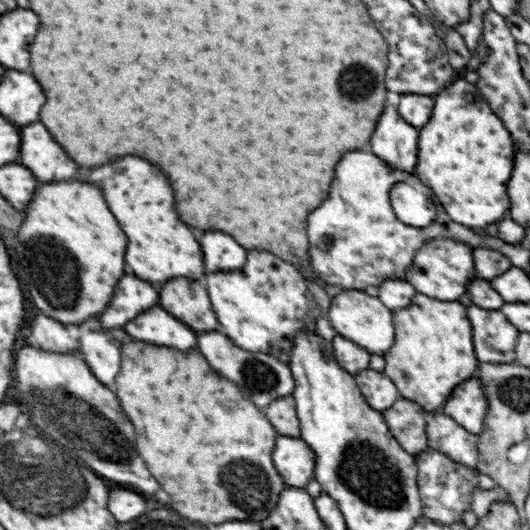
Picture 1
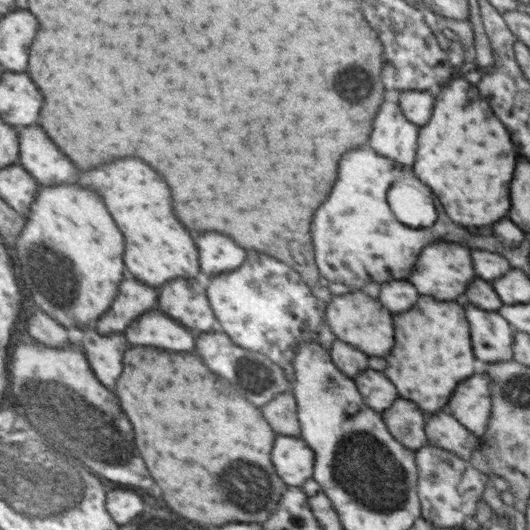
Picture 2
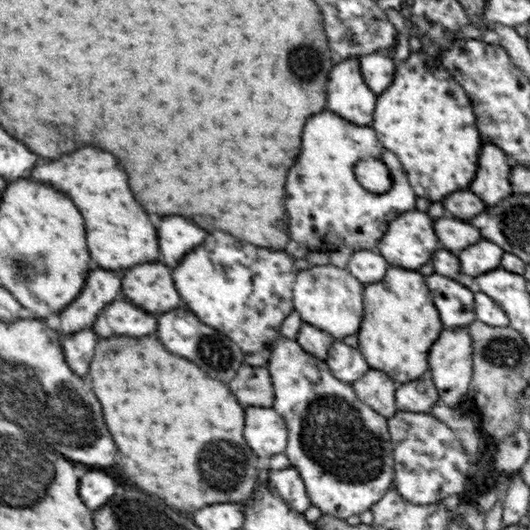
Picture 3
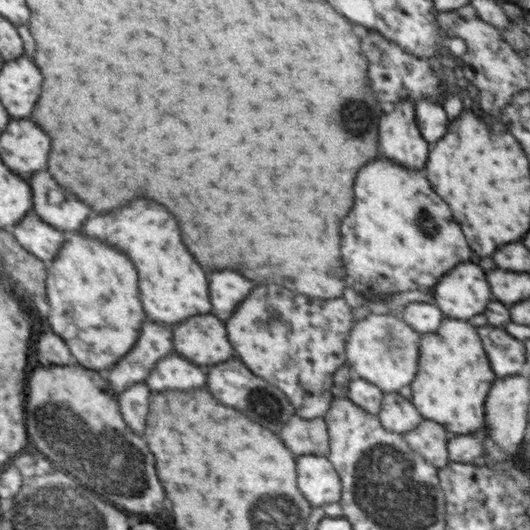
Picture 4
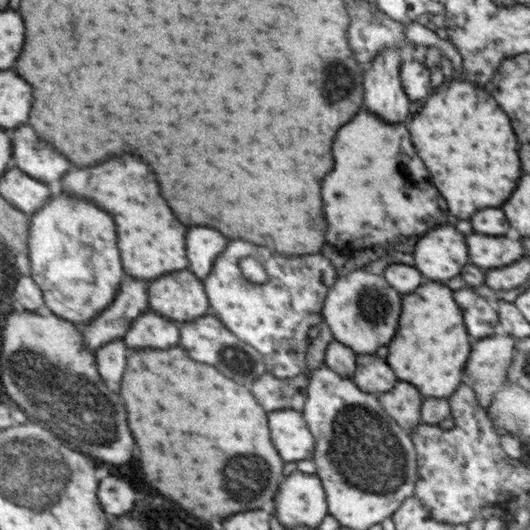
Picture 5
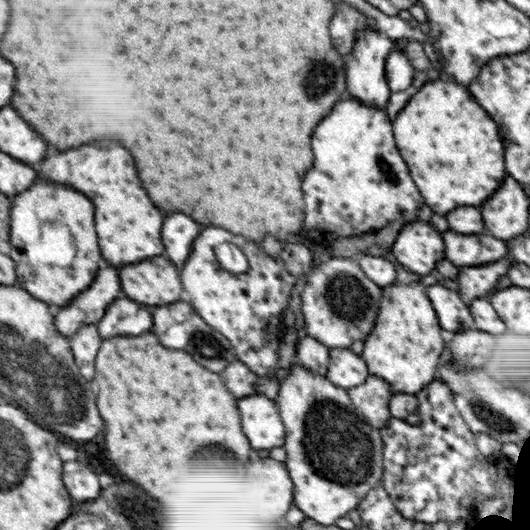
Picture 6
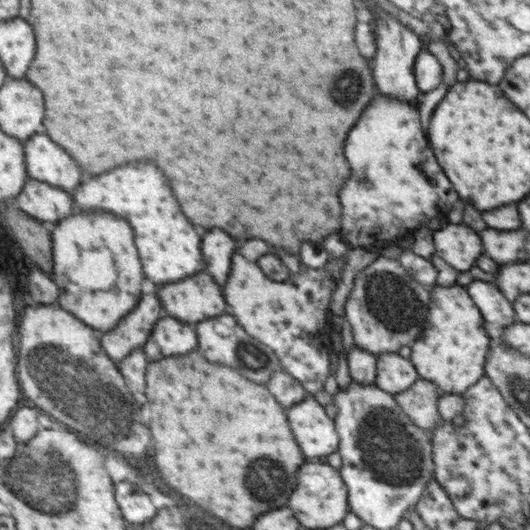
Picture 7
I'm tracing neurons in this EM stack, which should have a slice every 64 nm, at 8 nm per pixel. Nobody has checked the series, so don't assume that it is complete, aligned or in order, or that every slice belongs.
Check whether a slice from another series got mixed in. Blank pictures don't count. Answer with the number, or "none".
none

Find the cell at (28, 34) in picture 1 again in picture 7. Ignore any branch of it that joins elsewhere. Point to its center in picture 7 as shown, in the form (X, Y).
(17, 40)

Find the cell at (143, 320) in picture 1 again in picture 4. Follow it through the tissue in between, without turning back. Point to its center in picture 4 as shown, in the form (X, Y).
(175, 373)

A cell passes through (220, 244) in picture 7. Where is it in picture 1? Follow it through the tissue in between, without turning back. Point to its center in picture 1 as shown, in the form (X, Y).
(223, 254)

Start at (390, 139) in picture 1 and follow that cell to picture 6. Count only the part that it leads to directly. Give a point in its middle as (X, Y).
(367, 83)

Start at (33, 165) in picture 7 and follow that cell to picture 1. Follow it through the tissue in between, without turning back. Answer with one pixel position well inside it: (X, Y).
(40, 152)

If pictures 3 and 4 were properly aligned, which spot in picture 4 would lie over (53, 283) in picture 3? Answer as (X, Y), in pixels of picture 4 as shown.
(107, 333)

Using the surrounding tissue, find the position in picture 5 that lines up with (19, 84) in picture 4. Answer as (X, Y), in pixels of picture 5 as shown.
(5, 33)

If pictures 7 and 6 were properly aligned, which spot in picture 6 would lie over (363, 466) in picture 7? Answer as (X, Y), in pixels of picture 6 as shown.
(308, 461)

